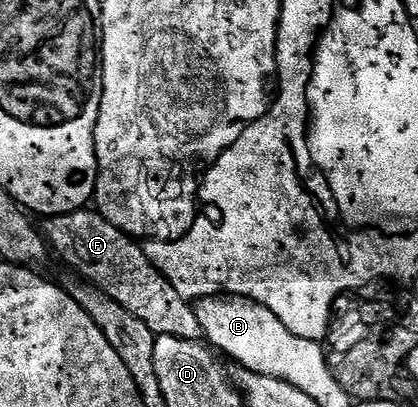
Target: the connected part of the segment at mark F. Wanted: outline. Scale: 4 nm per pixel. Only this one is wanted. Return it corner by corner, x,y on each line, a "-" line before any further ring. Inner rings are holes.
87,207
50,218
46,225
45,237
54,256
56,253
65,264
76,265
90,284
121,303
125,311
137,315
156,337
180,337
190,341
203,337
194,304
177,295
173,283
153,267
146,248
130,233
122,233
109,219

